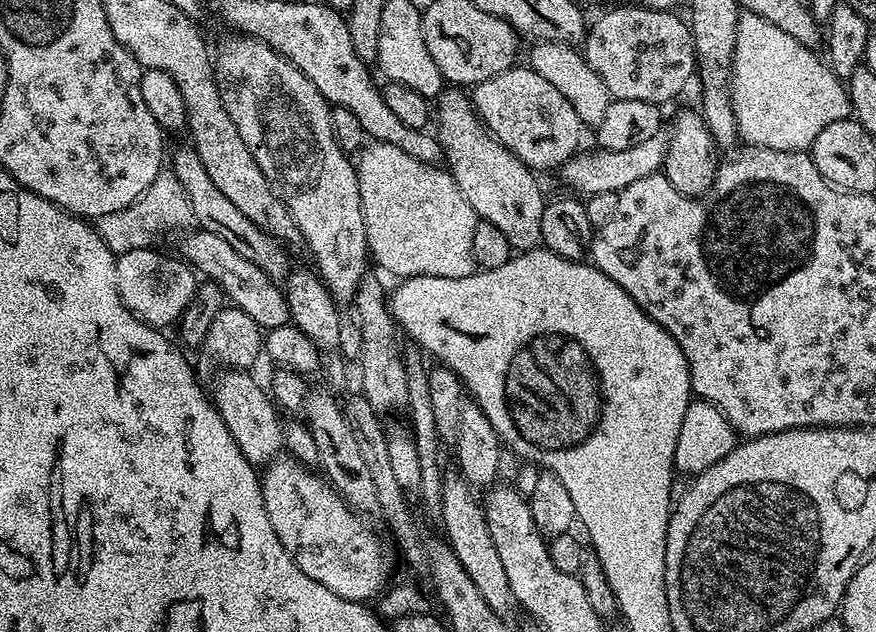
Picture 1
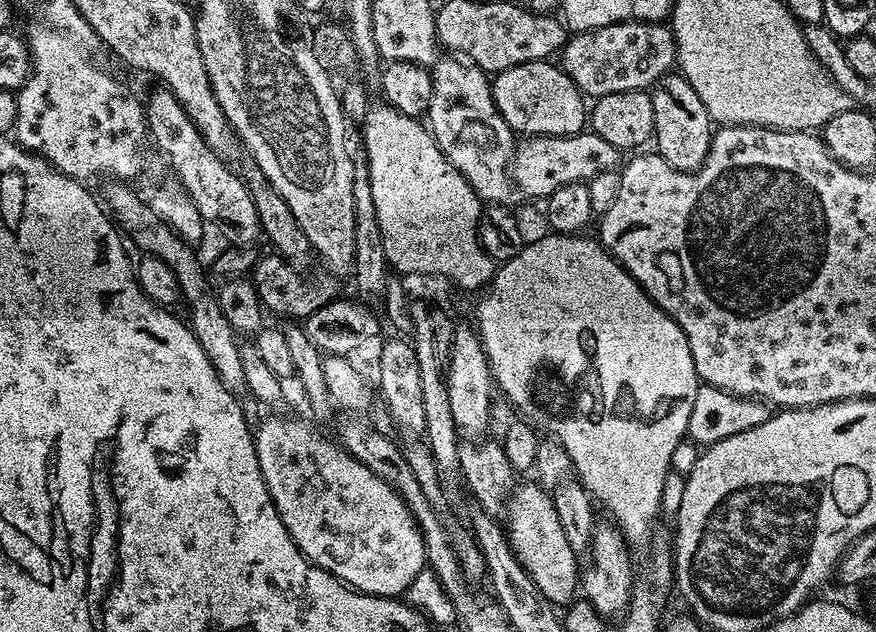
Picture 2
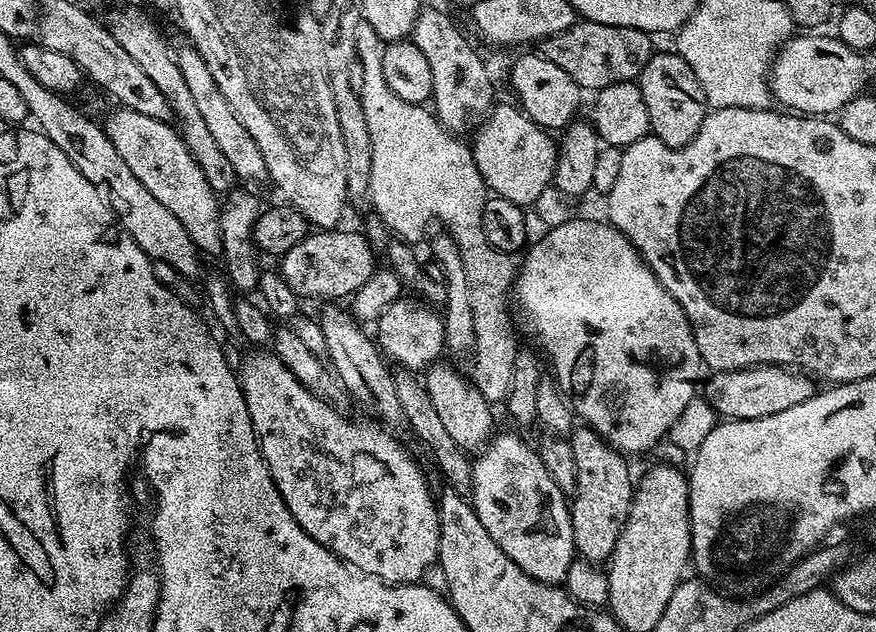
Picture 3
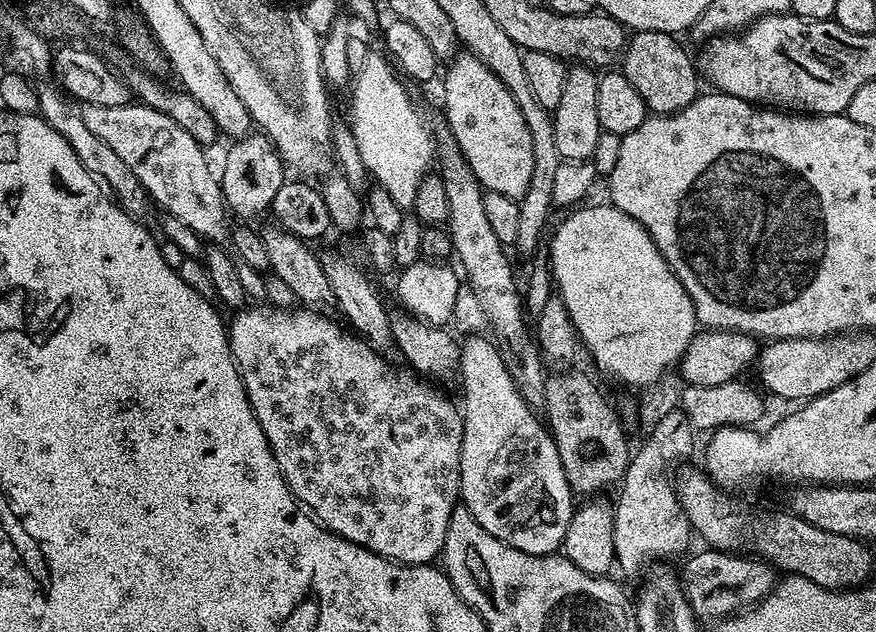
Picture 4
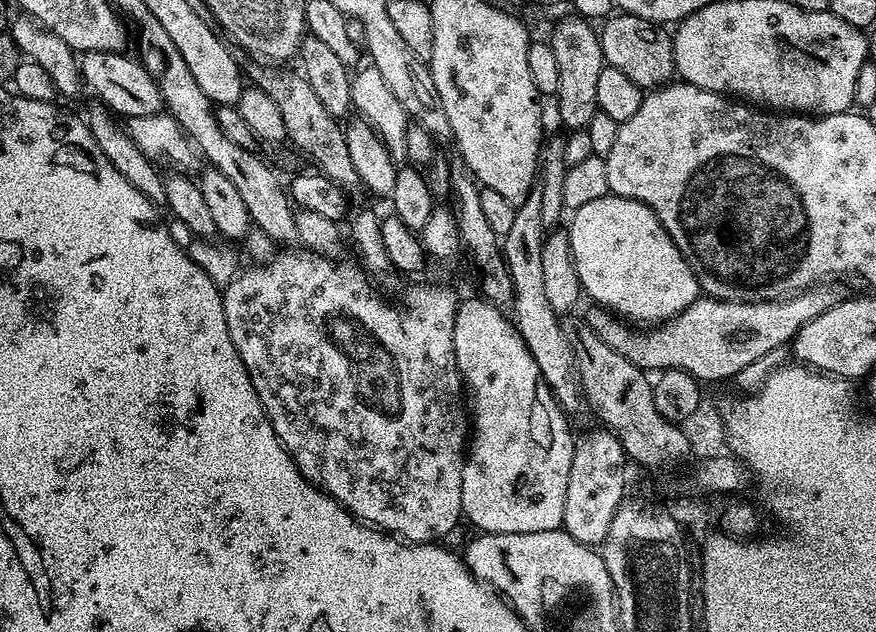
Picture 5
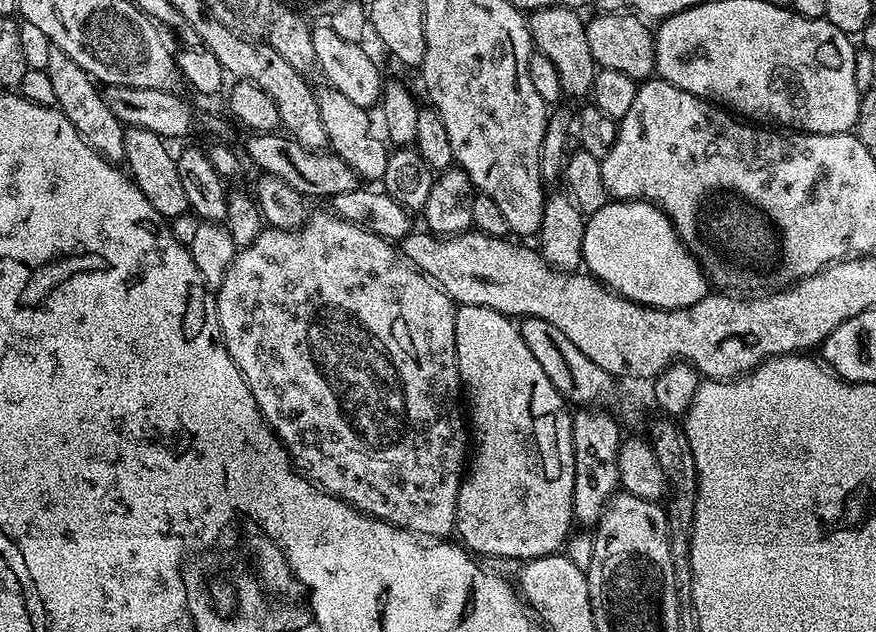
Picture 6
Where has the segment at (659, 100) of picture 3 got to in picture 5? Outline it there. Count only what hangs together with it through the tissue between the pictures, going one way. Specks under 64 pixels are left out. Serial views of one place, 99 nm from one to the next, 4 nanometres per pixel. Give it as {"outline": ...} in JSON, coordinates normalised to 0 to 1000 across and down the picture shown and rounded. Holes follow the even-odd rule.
{"outline":[[[716,22],[701,25],[688,40],[691,44],[686,43],[683,51],[691,103],[709,114],[733,142],[748,142],[761,134],[769,120],[766,62],[761,55],[757,57],[753,52],[757,49],[750,47],[748,43],[736,41],[725,25]]]}

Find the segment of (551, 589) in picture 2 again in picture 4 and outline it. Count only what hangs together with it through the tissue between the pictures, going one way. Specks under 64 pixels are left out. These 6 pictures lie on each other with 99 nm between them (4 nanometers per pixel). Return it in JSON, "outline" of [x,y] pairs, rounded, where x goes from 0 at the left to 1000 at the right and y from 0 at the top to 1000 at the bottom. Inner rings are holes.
{"outline":[[[539,528],[533,533],[534,540],[529,540],[525,552],[525,574],[523,578],[523,597],[530,606],[530,639],[527,633],[527,657],[530,661],[530,691],[527,693],[527,718],[525,720],[525,783],[529,802],[541,813],[541,820],[555,837],[564,851],[572,854],[574,861],[582,862],[583,867],[596,870],[606,880],[629,880],[643,862],[646,851],[648,828],[655,809],[655,780],[653,771],[646,763],[646,750],[642,744],[642,731],[637,718],[637,706],[632,699],[627,672],[620,663],[616,665],[613,653],[600,638],[591,611],[584,603],[584,595],[580,590],[580,576],[573,562],[572,552],[567,549],[561,536],[551,538],[551,530]]]}

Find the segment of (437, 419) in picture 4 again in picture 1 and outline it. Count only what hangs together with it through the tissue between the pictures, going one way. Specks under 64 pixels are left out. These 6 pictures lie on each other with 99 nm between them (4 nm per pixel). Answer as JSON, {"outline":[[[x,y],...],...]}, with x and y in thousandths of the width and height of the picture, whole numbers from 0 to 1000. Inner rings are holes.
{"outline":[[[316,725],[300,742],[297,774],[299,794],[304,801],[304,820],[308,820],[313,845],[317,845],[317,858],[322,858],[322,864],[331,877],[331,883],[336,883],[340,902],[345,902],[349,915],[368,921],[372,934],[381,934],[386,946],[396,949],[420,953],[424,951],[424,943],[433,945],[439,935],[444,922],[443,910],[447,905],[446,870],[434,856],[434,848],[427,837],[419,835],[411,824],[414,821],[402,809],[402,802],[388,786],[369,752],[342,734],[338,726]]]}

